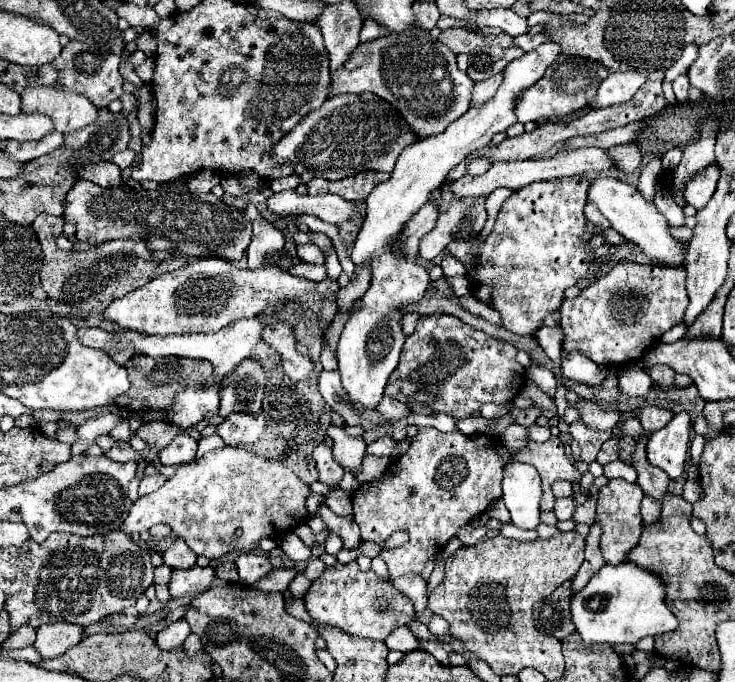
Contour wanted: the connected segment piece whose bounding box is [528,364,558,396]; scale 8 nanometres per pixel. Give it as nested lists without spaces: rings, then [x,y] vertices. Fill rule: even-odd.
[[[532,364],[532,366],[528,368],[528,376],[530,376],[548,396],[554,396],[554,394],[556,394],[558,380],[556,380],[556,376],[554,376],[548,368],[540,368],[540,366]]]

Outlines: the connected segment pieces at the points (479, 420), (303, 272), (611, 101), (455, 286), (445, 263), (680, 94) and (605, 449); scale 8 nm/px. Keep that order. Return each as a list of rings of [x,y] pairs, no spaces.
[[[470,416],[470,418],[464,418],[464,420],[458,420],[458,430],[466,436],[472,436],[472,434],[484,434],[486,426],[492,424],[496,420],[488,420],[488,418],[482,418],[482,416]]]
[[[296,264],[296,266],[290,266],[288,272],[296,276],[306,276],[308,280],[314,280],[314,282],[320,282],[326,278],[326,268],[314,266],[314,264]]]
[[[614,72],[598,86],[596,96],[590,100],[592,108],[608,108],[628,102],[636,90],[646,82],[646,74],[640,72]]]
[[[458,276],[455,278],[446,279],[457,297],[467,296],[468,294],[471,294],[471,282],[468,280],[467,276]]]
[[[446,254],[444,260],[442,260],[442,270],[444,270],[444,276],[458,276],[458,274],[466,274],[466,266],[462,266],[462,262],[458,262],[452,254]]]
[[[678,76],[674,80],[674,94],[676,94],[678,102],[686,102],[688,100],[688,88],[690,88],[688,76]]]
[[[612,438],[612,440],[608,440],[608,442],[604,442],[602,444],[602,448],[600,448],[600,452],[598,452],[598,464],[608,464],[608,462],[614,462],[614,460],[618,460],[618,452],[620,452],[620,448],[618,448],[618,438]]]

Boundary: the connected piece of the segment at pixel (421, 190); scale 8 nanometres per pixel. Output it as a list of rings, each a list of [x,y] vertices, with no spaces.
[[[546,42],[534,48],[532,52],[526,52],[522,58],[508,62],[504,68],[504,80],[492,100],[488,100],[482,108],[468,110],[464,116],[452,122],[444,132],[410,144],[410,148],[406,148],[398,156],[390,180],[378,184],[366,198],[366,206],[368,206],[366,220],[352,248],[352,262],[364,264],[366,258],[372,258],[370,262],[372,284],[368,292],[362,296],[360,310],[350,314],[340,336],[338,356],[336,356],[338,370],[342,374],[342,386],[348,392],[348,398],[358,412],[378,408],[384,396],[384,386],[398,364],[398,356],[406,340],[406,334],[400,328],[400,318],[402,318],[400,306],[418,302],[424,296],[426,286],[432,282],[428,270],[396,254],[394,244],[402,232],[402,226],[406,224],[406,220],[410,220],[410,216],[418,208],[422,208],[428,202],[430,192],[440,188],[446,174],[454,166],[458,166],[464,160],[464,156],[468,156],[472,150],[484,148],[486,144],[490,144],[494,134],[508,130],[516,122],[514,96],[522,92],[522,88],[534,84],[538,76],[542,76],[544,70],[556,60],[558,54],[560,54],[560,44]]]

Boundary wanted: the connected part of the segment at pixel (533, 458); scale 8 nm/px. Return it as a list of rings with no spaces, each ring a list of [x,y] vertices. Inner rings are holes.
[[[550,438],[544,444],[538,442],[530,442],[526,450],[522,450],[518,454],[518,460],[526,460],[530,462],[542,476],[542,488],[544,488],[544,496],[542,496],[542,510],[552,510],[554,508],[554,494],[552,494],[552,482],[556,480],[570,480],[570,482],[578,482],[580,480],[580,472],[572,466],[572,462],[566,458],[564,452],[564,444],[558,438]]]

